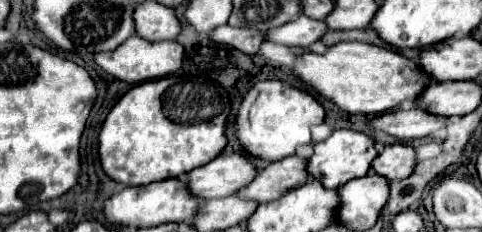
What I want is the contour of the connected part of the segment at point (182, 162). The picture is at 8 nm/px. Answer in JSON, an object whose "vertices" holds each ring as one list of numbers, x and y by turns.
{"vertices":[[160,78,138,84,114,104,100,128,98,154,102,170,108,178,126,186,180,178,222,152,228,114,226,92,218,90,208,78]]}

